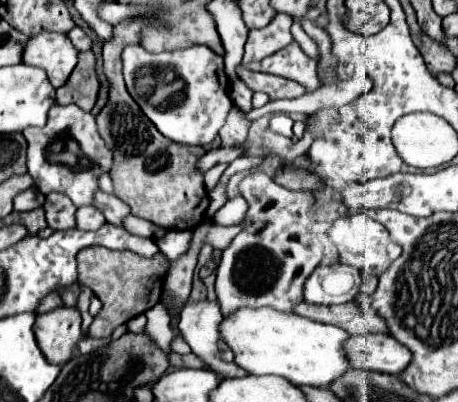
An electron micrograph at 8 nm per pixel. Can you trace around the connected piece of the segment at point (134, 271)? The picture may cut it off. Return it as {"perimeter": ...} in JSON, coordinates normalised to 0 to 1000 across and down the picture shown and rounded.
{"perimeter":[[[194,614],[172,629],[172,704],[194,714],[225,754],[221,779],[203,794],[194,813],[199,838],[242,838],[247,818],[352,749],[356,689],[365,674],[365,649],[347,629],[338,644],[312,644],[277,624],[242,624],[234,614]]]}

